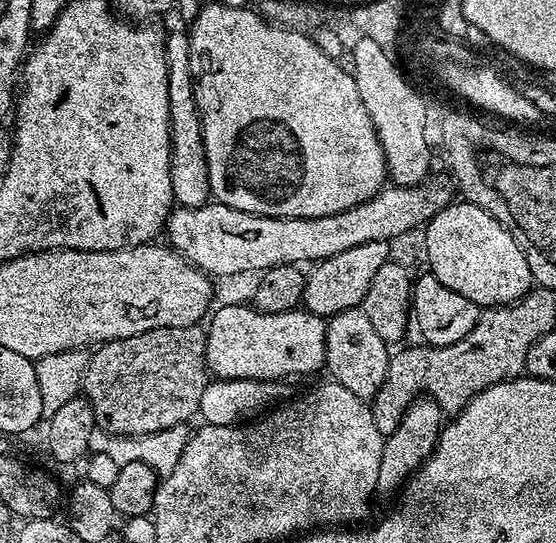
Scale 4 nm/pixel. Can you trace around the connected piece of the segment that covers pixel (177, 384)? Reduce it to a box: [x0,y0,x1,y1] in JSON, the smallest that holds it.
[83,324,210,437]

